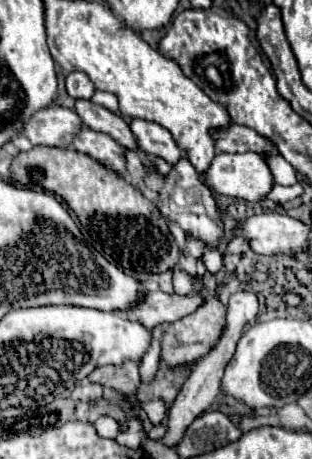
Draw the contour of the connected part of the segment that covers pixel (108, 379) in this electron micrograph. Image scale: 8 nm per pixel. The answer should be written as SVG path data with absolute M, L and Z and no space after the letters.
M131 359L121 365L97 367L89 375L89 381L95 381L103 387L111 387L119 393L125 393L125 396L131 398L135 405L140 405L138 401L134 400L134 393L139 387L139 365L133 363Z

